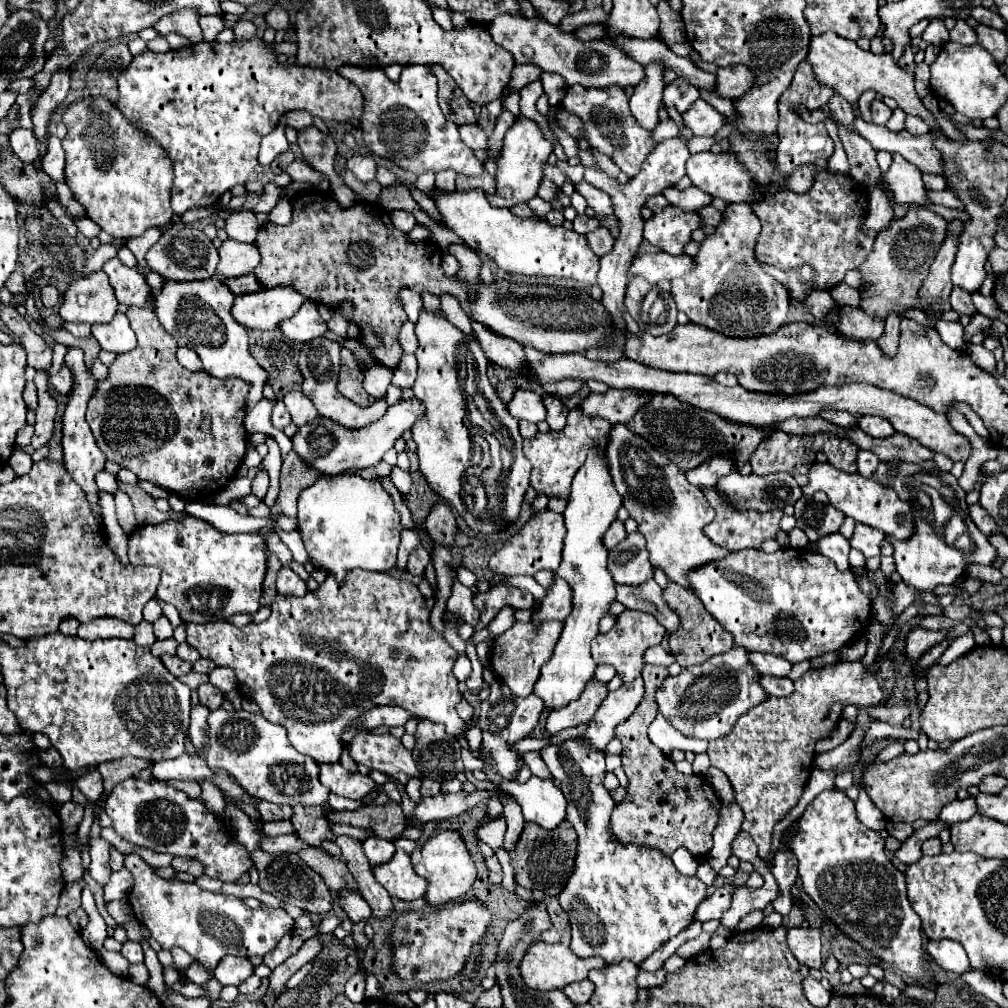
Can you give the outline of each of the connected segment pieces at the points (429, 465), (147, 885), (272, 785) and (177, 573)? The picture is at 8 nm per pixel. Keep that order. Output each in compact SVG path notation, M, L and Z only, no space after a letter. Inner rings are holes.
M422 310L416 322L416 336L418 376L412 390L414 396L420 398L426 406L426 416L418 420L412 428L412 438L418 444L420 472L424 474L434 492L438 492L444 500L450 500L450 506L458 510L458 514L472 530L478 530L482 534L498 532L508 522L518 518L524 494L530 486L532 466L522 454L522 436L518 432L518 420L512 418L512 414L488 382L488 358L484 356L484 350L474 336L466 336L460 328L450 324L442 310Z
M136 852L126 856L124 866L134 878L134 886L128 896L134 916L146 924L146 928L152 932L152 938L164 950L180 946L210 972L216 970L218 962L226 954L244 958L266 956L276 948L284 934L294 930L293 918L282 908L260 906L252 910L244 904L242 898L208 892L192 882L166 880L158 876L154 868L146 864Z
M224 708L214 710L208 716L212 744L206 752L206 762L212 768L224 768L230 772L252 796L274 804L304 804L326 806L330 790L318 780L318 764L310 756L292 748L286 730L280 724L268 722L262 714L246 710L228 712Z
M194 516L138 526L128 540L132 564L158 566L162 580L158 598L174 604L186 622L216 622L232 614L254 614L260 608L262 582L268 568L268 546L260 532L226 534Z

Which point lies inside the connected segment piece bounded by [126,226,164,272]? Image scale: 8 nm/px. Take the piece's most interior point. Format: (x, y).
(139, 245)

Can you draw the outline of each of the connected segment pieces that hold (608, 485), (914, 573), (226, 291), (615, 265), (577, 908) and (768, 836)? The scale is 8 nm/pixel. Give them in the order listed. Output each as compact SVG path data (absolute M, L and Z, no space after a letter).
M594 452L588 454L588 460L580 466L572 482L572 496L564 510L564 522L568 534L564 538L562 564L556 570L556 576L564 578L572 588L572 614L564 622L564 630L554 648L554 654L548 664L544 664L540 678L534 684L534 694L544 700L548 710L560 710L568 702L576 700L586 682L594 676L596 664L590 654L592 640L600 634L600 618L608 614L610 604L616 600L616 584L608 572L608 550L602 542L604 532L616 520L616 512L622 506L622 496L616 492L612 478L608 474L606 460L600 460Z
M914 514L914 532L910 538L906 540L898 540L894 536L886 536L892 546L894 546L894 560L896 560L896 572L902 576L904 584L914 588L916 592L928 592L928 594L934 594L936 586L940 584L952 584L956 582L962 574L964 574L964 564L968 562L980 562L980 564L988 564L996 558L996 550L994 546L986 540L986 548L982 548L978 542L982 542L982 532L974 526L974 522L966 516L966 526L970 528L970 538L972 538L972 548L968 552L964 550L958 550L954 546L948 546L944 542L944 538L924 520L920 518L918 514Z
M212 276L208 280L192 280L192 282L176 282L164 280L162 290L156 294L154 312L164 330L176 340L178 346L190 346L200 356L204 370L216 378L244 378L252 384L246 406L254 408L258 400L262 400L262 386L268 378L266 370L258 366L258 362L248 352L248 334L242 324L238 324L230 308L234 304L232 290L224 284L224 280Z
M682 136L676 138L668 138L662 140L660 144L656 144L656 148L646 156L642 170L638 172L638 176L634 176L632 180L628 180L626 184L618 184L614 178L606 176L606 172L598 172L594 168L586 168L584 180L594 184L596 188L604 190L610 198L612 198L612 208L616 218L620 220L620 236L616 238L616 244L612 248L612 252L608 252L606 256L600 258L600 272L598 272L598 286L602 288L602 306L606 308L606 312L612 318L612 328L614 332L600 342L596 348L590 348L584 356L594 361L614 362L620 360L624 356L624 346L626 346L626 322L624 322L624 312L628 312L626 304L624 304L624 296L626 296L626 286L628 286L628 268L638 252L638 246L642 242L642 226L644 220L640 216L640 208L644 206L644 200L652 194L660 194L664 188L674 186L684 174L686 174L686 160L690 158L688 152L688 142Z
M570 738L558 748L542 748L540 754L552 776L560 780L568 800L566 818L578 832L576 868L558 896L572 924L570 948L580 958L598 956L606 964L632 960L640 966L694 920L700 900L706 898L706 884L698 876L682 876L674 862L654 848L622 846L612 840L608 824L616 802L604 788L604 752Z
M840 660L836 664L808 670L794 682L796 692L788 698L764 700L764 704L752 708L736 722L732 736L712 740L708 756L712 766L722 770L736 790L736 804L744 810L742 830L748 832L756 846L758 856L766 860L772 848L772 832L776 824L798 804L804 786L812 772L814 744L820 738L830 736L836 728L842 710L848 704L872 708L882 702L882 688L878 684L878 670L882 662L874 662L874 672L868 674L868 666L862 662Z

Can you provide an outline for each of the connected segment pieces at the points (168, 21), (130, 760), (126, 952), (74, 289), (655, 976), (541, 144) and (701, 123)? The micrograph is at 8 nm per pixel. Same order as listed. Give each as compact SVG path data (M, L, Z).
M178 10L178 12L172 12L172 14L162 16L154 24L154 28L162 36L168 34L168 32L178 32L178 34L186 36L194 44L194 42L202 42L204 40L202 28L200 28L198 20L200 20L200 12L198 10Z
M124 756L124 758L118 758L118 760L98 764L98 770L104 778L104 790L110 792L118 782L132 776L132 772L138 772L138 770L151 765L150 761L146 762L146 760L140 760L140 758L134 758L134 756Z
M132 940L124 942L124 946L122 946L122 956L124 956L130 964L142 962L142 960L144 960L144 952L142 952L140 942L132 942Z
M104 270L80 278L68 286L62 298L60 316L68 322L106 324L116 314L118 300Z
M638 970L638 976L636 976L636 984L640 988L654 988L654 986L660 986L664 984L664 976L666 972L664 970L656 970L656 972L646 972L646 970Z
M524 114L516 116L516 122L510 126L510 130L504 136L502 144L502 158L498 160L498 172L496 172L496 192L492 196L486 196L492 206L500 208L512 208L514 204L528 202L536 196L542 174L542 164L548 160L552 152L552 144L544 138L542 130L536 122L528 120Z
M698 98L696 104L692 104L692 108L682 114L682 118L696 136L714 136L726 124L726 116L722 116L712 104L702 98Z

